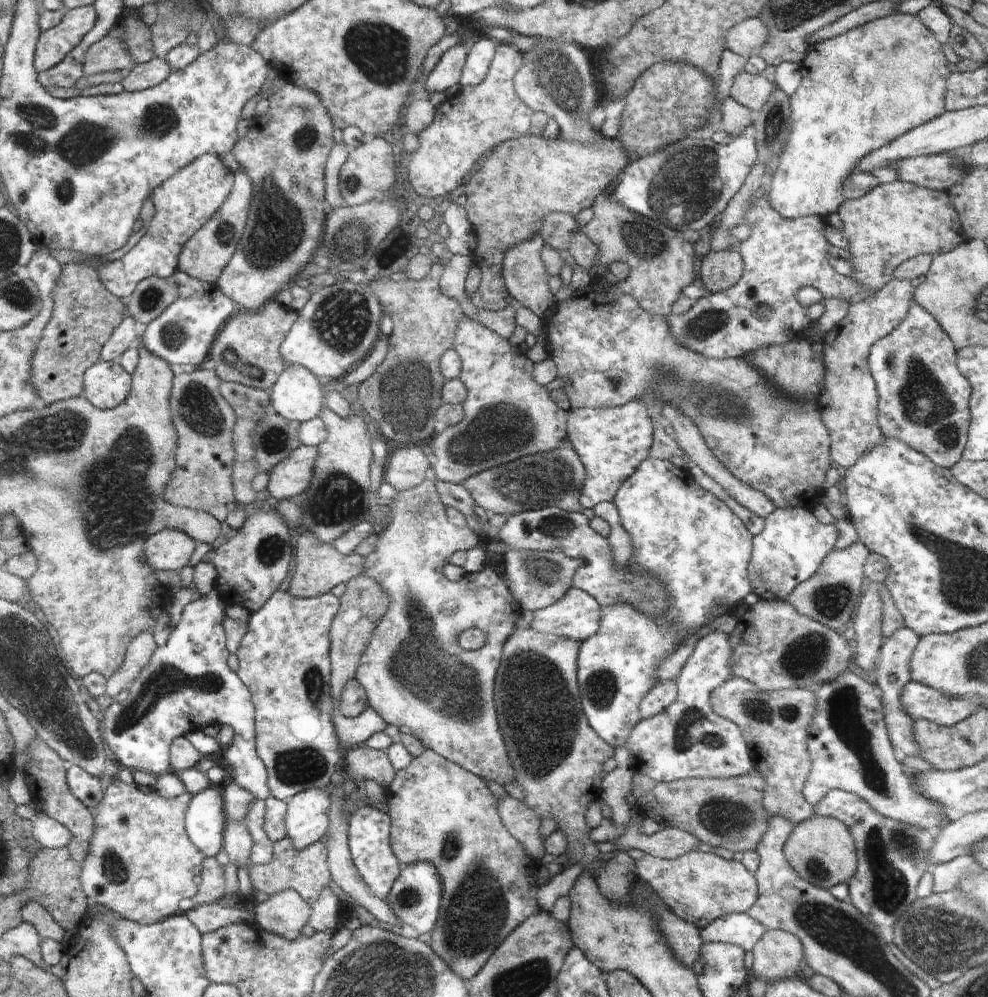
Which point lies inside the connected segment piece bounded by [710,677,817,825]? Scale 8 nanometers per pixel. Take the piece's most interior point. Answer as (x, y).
(774, 724)

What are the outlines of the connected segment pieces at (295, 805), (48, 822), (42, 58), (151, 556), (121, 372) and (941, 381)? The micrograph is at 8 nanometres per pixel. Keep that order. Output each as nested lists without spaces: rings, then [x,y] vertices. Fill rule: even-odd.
[[[326,788],[302,791],[294,797],[290,797],[286,802],[288,803],[288,816],[285,818],[285,825],[288,827],[287,836],[293,840],[293,845],[298,850],[308,848],[328,834],[332,799],[327,794]]]
[[[36,814],[31,820],[30,828],[33,830],[33,837],[43,847],[59,849],[66,847],[72,838],[71,832],[57,820],[46,815]]]
[[[93,5],[67,9],[54,28],[41,32],[35,48],[34,63],[37,72],[60,64],[80,44],[82,38],[95,25],[96,19]]]
[[[164,529],[145,542],[145,562],[156,571],[179,571],[196,550],[196,542],[185,532]]]
[[[99,360],[84,374],[83,395],[99,409],[121,405],[132,392],[132,375],[115,361]]]
[[[914,302],[906,318],[890,334],[874,342],[867,362],[877,386],[878,420],[882,434],[906,443],[910,448],[927,456],[936,466],[945,469],[951,469],[962,459],[971,421],[969,398],[972,387],[958,370],[956,351],[957,348],[938,321]]]

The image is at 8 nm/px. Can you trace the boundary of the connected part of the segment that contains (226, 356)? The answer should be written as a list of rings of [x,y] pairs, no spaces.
[[[276,301],[267,302],[266,306],[255,313],[243,310],[225,322],[224,328],[213,342],[208,359],[214,360],[222,381],[270,392],[287,365],[280,348],[294,324],[296,312],[292,312],[292,306],[282,306]]]

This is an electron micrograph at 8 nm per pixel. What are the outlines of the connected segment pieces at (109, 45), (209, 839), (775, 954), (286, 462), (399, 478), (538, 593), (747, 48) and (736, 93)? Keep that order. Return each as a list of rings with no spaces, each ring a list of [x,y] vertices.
[[[124,7],[119,20],[107,32],[107,35],[89,46],[84,60],[85,75],[130,70],[136,66],[135,60],[131,57],[125,43],[125,18],[130,15],[134,19],[140,20],[139,11]]]
[[[210,786],[203,791],[192,796],[192,801],[189,804],[188,812],[185,814],[185,829],[188,831],[189,838],[207,857],[214,857],[220,848],[222,848],[222,830],[224,830],[224,812],[225,802],[222,802],[222,796],[216,788]]]
[[[767,930],[751,950],[753,965],[750,973],[765,980],[794,978],[803,956],[802,943],[792,933]]]
[[[300,445],[270,470],[268,490],[280,501],[296,498],[313,484],[317,458],[321,452],[317,447]]]
[[[391,446],[384,481],[392,484],[397,491],[405,491],[418,486],[426,479],[431,456],[418,446]]]
[[[508,549],[503,563],[506,586],[522,611],[537,611],[554,604],[572,588],[572,576],[580,561],[558,552],[532,552]]]
[[[752,17],[736,23],[725,37],[728,49],[746,57],[769,41],[769,30],[760,17]]]
[[[744,70],[735,77],[730,96],[757,114],[777,88],[775,84],[762,75],[753,75]]]

